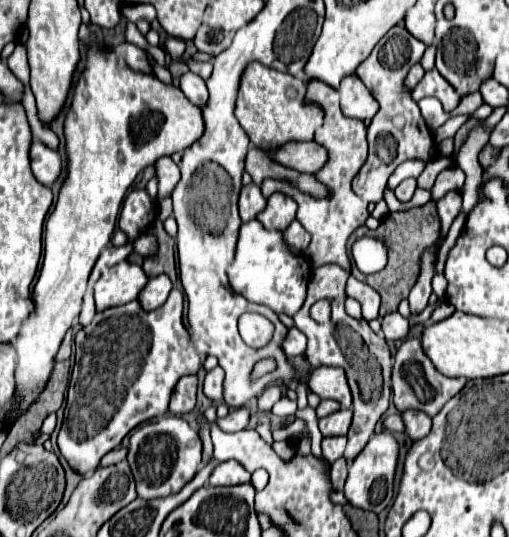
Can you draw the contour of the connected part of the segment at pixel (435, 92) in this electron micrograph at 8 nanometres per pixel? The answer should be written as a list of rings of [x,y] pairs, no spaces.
[[[436,70],[426,72],[424,78],[418,82],[418,86],[412,90],[412,98],[416,102],[422,100],[424,96],[438,98],[446,112],[452,112],[458,106],[458,102],[460,102],[460,94]]]

